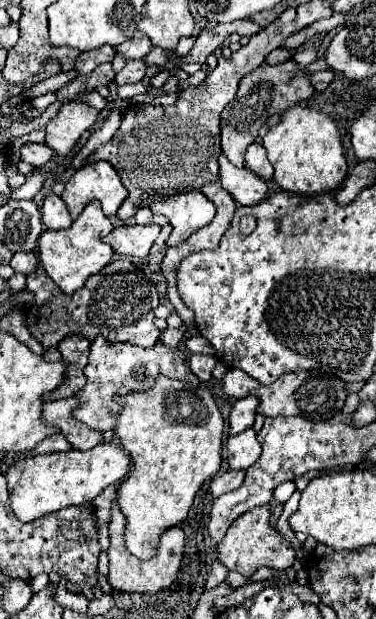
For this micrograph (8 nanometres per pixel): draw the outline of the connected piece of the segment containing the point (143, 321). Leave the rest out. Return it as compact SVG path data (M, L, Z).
M115 260L99 274L93 274L85 286L73 294L65 294L55 282L39 268L27 276L27 290L35 294L31 306L25 308L29 330L45 346L57 346L69 334L81 334L95 340L99 334L109 342L129 342L137 346L153 346L161 330L153 324L153 310L159 304L159 292L129 260Z

